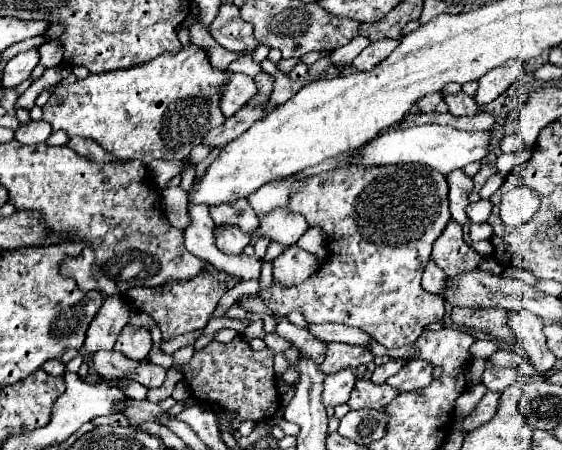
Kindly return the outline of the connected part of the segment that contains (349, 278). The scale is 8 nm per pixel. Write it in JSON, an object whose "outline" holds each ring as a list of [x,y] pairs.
{"outline":[[[408,164],[408,166],[380,166],[376,170],[366,170],[366,172],[360,172],[360,170],[330,170],[330,172],[322,172],[322,174],[316,174],[312,178],[308,178],[308,182],[304,182],[304,190],[300,190],[300,194],[296,194],[296,198],[292,198],[292,212],[296,212],[296,214],[300,212],[306,218],[308,224],[318,226],[318,228],[324,230],[324,234],[328,236],[328,244],[326,244],[328,254],[326,254],[324,264],[320,264],[320,268],[316,270],[316,274],[312,274],[312,278],[308,278],[308,282],[302,282],[300,286],[292,286],[292,288],[286,288],[286,286],[280,286],[280,284],[272,284],[268,288],[268,292],[260,294],[260,296],[264,296],[264,302],[272,308],[274,314],[288,316],[290,312],[298,310],[306,318],[306,322],[314,322],[314,324],[336,322],[336,324],[354,326],[354,328],[360,328],[366,334],[370,334],[376,342],[380,342],[388,350],[410,346],[424,332],[424,328],[428,324],[442,320],[442,316],[444,316],[444,298],[438,296],[438,294],[426,292],[422,288],[422,284],[420,284],[422,268],[424,268],[424,262],[430,258],[432,244],[442,234],[444,226],[450,220],[448,182],[446,182],[446,178],[438,170],[432,170],[430,166],[420,166],[420,164],[412,166],[412,164]]]}

